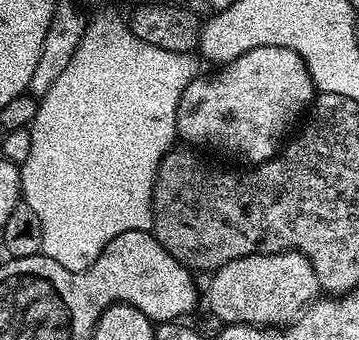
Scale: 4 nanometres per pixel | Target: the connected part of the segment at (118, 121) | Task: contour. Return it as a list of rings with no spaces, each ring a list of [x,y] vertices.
[[[96,16],[85,23],[84,33],[62,74],[58,74],[58,82],[50,86],[50,90],[39,101],[36,116],[33,118],[30,131],[30,154],[20,168],[20,191],[23,203],[36,215],[40,223],[40,252],[50,257],[58,266],[71,272],[84,272],[102,254],[102,250],[118,234],[126,234],[130,230],[139,232],[151,229],[152,226],[152,185],[156,178],[156,169],[160,167],[160,159],[167,153],[177,139],[176,111],[178,102],[186,90],[186,86],[194,78],[192,72],[192,52],[171,52],[156,45],[148,45],[132,36],[122,23],[111,20],[108,16]]]

